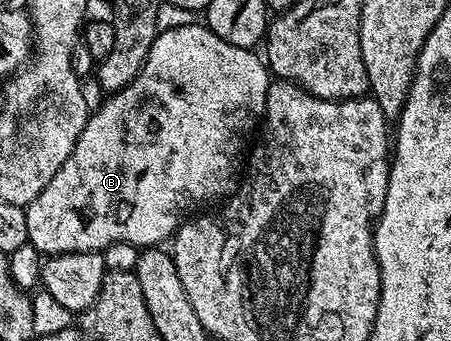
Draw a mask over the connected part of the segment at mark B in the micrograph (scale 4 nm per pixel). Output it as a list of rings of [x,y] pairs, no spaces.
[[[197,22],[192,25],[184,25],[180,29],[159,31],[138,76],[127,87],[113,92],[99,107],[96,107],[90,118],[86,120],[72,153],[68,153],[68,161],[64,161],[64,165],[60,165],[56,177],[52,177],[52,181],[48,181],[48,185],[44,185],[42,192],[33,201],[26,204],[30,244],[46,257],[76,253],[77,251],[103,252],[108,245],[113,243],[131,243],[132,246],[139,249],[157,247],[165,244],[165,239],[167,242],[173,236],[187,213],[194,213],[205,208],[202,207],[205,203],[214,203],[217,199],[222,198],[225,200],[233,195],[240,186],[240,168],[243,166],[244,152],[247,150],[246,138],[253,131],[255,134],[260,120],[266,114],[266,98],[272,82],[272,76],[265,62],[259,56],[257,59],[254,54],[255,52],[249,47],[228,45],[228,41],[216,37],[216,33],[212,33],[209,27],[199,25]]]

